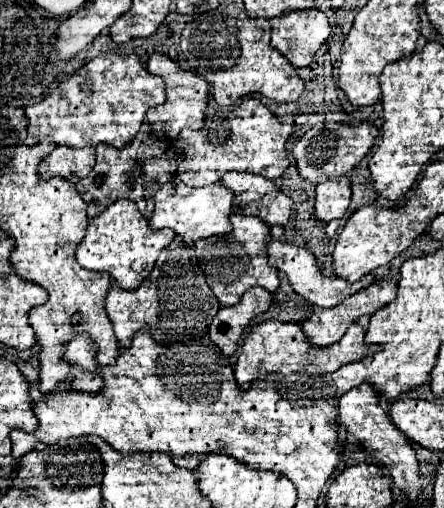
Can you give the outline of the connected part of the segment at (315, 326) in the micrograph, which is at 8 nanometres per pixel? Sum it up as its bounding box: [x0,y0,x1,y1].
[301,278,397,348]

